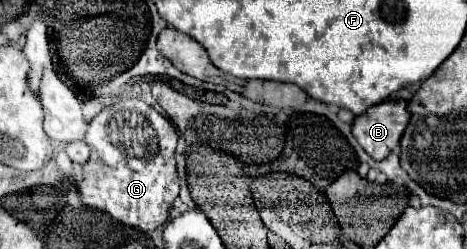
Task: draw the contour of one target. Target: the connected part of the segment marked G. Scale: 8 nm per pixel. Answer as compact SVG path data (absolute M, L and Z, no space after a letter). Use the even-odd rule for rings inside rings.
M139 99L113 103L93 117L85 133L85 143L89 145L91 155L83 165L83 179L77 183L77 191L85 207L107 213L115 221L137 227L141 231L153 231L169 221L171 205L179 195L179 177L175 167L177 133L159 111Z

